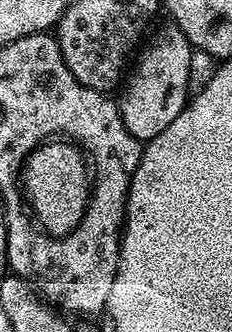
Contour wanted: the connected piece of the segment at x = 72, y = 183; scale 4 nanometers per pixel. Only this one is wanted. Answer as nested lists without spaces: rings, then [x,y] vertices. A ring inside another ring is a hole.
[[[48,141],[29,155],[23,164],[23,194],[37,221],[49,235],[61,237],[78,227],[89,199],[90,171],[85,154],[68,141]]]

